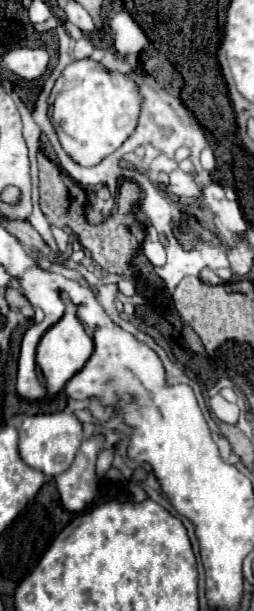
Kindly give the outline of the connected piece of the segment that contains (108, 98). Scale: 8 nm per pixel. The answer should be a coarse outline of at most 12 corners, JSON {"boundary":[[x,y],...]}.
{"boundary":[[92,58],[64,68],[50,120],[96,166],[136,130],[136,82]]}

